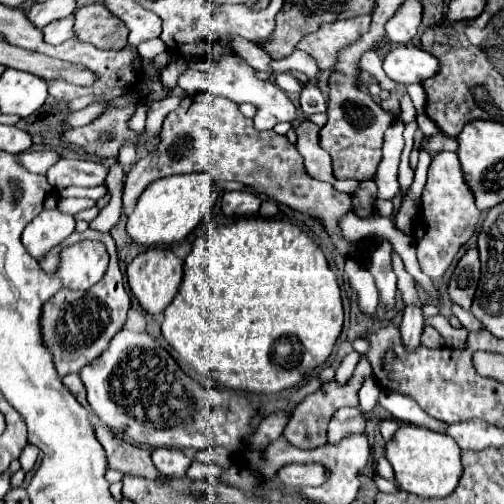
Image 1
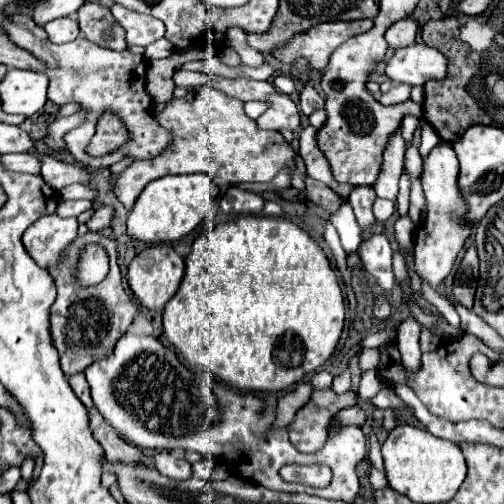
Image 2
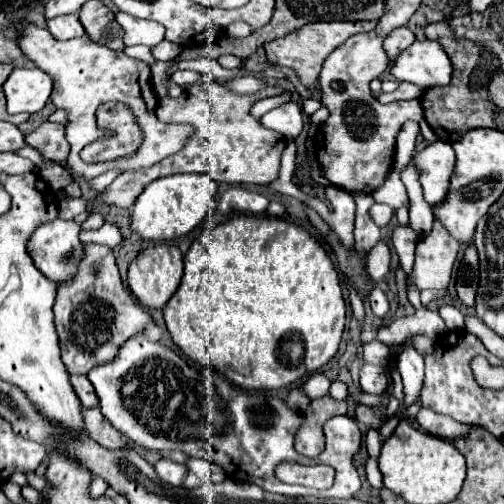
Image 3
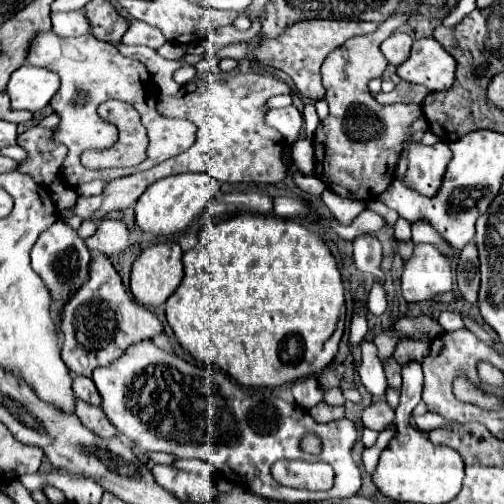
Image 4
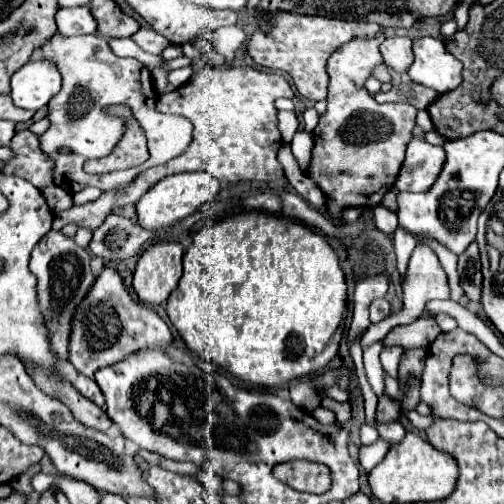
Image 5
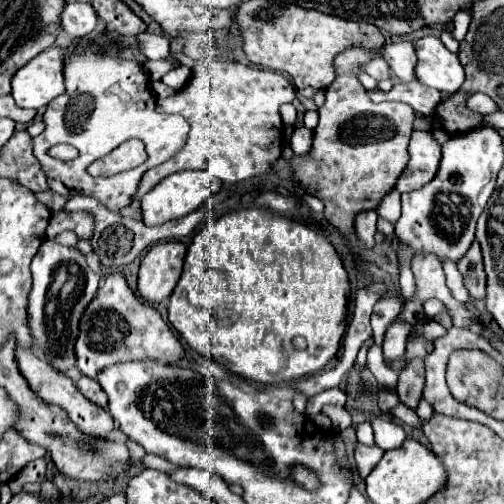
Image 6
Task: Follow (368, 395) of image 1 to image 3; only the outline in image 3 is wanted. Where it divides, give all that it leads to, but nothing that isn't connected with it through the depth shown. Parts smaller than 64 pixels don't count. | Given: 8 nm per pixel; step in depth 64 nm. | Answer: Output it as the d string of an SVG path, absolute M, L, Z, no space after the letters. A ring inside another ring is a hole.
M364 364L360 370L360 388L362 392L368 392L368 394L376 394L376 396L384 394L388 388L384 370L374 364Z

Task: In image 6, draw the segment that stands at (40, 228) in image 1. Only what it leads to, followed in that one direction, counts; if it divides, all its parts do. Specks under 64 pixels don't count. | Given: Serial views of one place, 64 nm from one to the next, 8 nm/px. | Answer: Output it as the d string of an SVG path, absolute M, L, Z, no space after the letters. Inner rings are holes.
M46 240L42 242L36 258L32 260L32 290L28 296L28 328L32 332L38 354L44 360L48 360L48 364L52 364L52 368L56 368L58 372L66 374L68 370L76 368L74 344L76 344L76 336L80 334L80 316L84 314L84 308L88 308L88 304L94 300L98 282L100 282L100 276L96 276L88 268L86 256L78 248L66 248L54 240ZM50 296L54 296L56 300L56 312L48 322L46 304Z

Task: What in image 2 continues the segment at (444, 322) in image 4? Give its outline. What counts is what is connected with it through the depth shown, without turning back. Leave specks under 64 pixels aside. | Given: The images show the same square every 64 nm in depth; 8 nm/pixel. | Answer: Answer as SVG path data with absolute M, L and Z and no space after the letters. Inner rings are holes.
M422 284L422 296L428 300L428 304L432 304L436 308L436 312L454 328L460 326L460 316L454 310L454 304L448 302L446 298L442 298L434 288L430 288L428 284Z

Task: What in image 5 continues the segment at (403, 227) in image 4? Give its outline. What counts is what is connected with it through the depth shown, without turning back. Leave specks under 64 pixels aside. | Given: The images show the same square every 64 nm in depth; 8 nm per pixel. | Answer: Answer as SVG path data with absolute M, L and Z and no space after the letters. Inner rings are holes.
M398 228L394 232L394 252L396 252L396 262L398 262L398 272L400 272L400 278L406 276L406 268L408 268L408 260L414 252L414 246L416 246L416 240L412 234L408 234L406 230Z

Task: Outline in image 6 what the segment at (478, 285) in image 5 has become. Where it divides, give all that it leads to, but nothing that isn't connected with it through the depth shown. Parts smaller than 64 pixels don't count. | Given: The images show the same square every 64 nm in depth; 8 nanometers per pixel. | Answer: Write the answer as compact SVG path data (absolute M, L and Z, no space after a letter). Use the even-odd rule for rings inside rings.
M476 240L470 246L470 250L464 254L464 258L458 262L458 270L464 276L464 286L468 288L470 296L482 300L486 296L486 272L482 264L480 244Z

